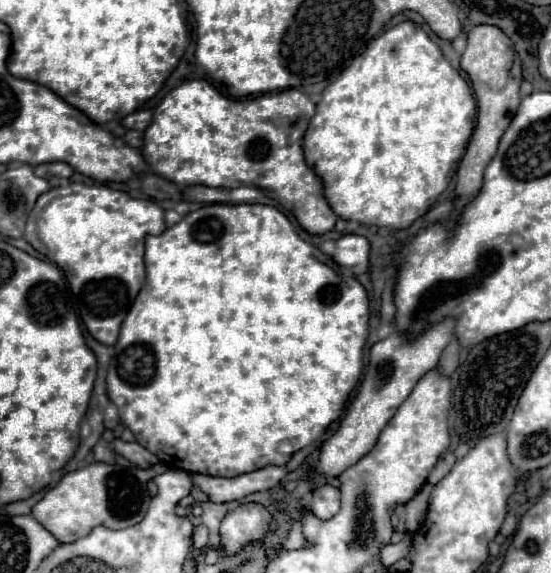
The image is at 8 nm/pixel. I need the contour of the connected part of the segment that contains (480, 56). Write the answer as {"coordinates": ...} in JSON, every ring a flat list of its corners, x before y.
{"coordinates":[[475,25,469,35,467,35,467,47,465,53,461,55,461,69,469,75,473,83,473,91,477,97,477,127,473,131,473,137,467,145,467,153,463,155,457,171,457,209,461,209,481,187,483,181,483,171,491,157,497,151,499,139,509,127,521,95,519,95,519,79,513,79,511,67,515,59,515,49,513,41,495,25]]}

